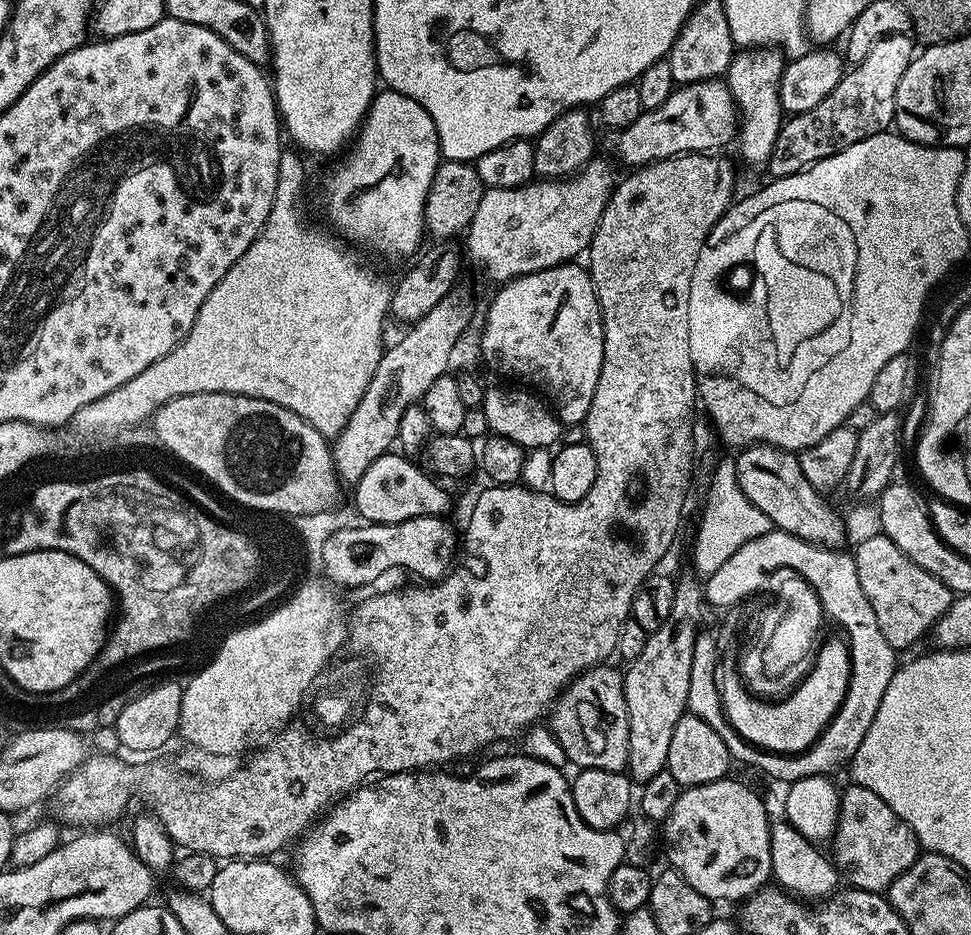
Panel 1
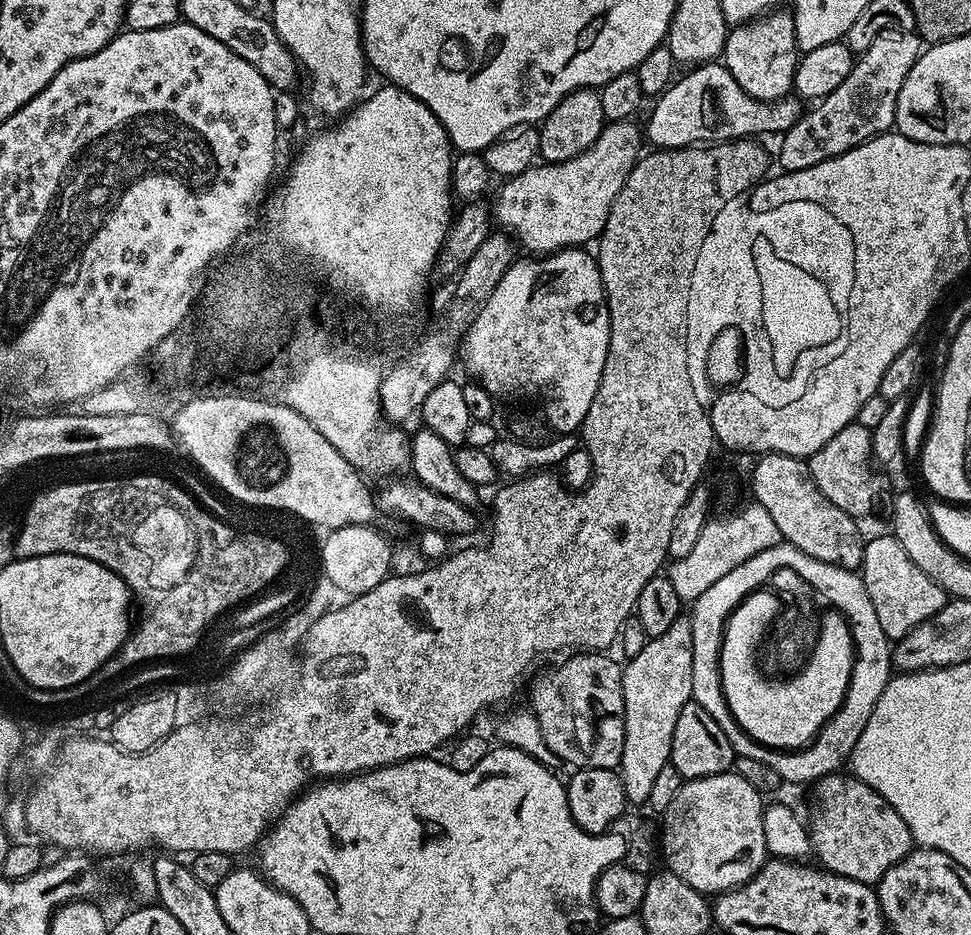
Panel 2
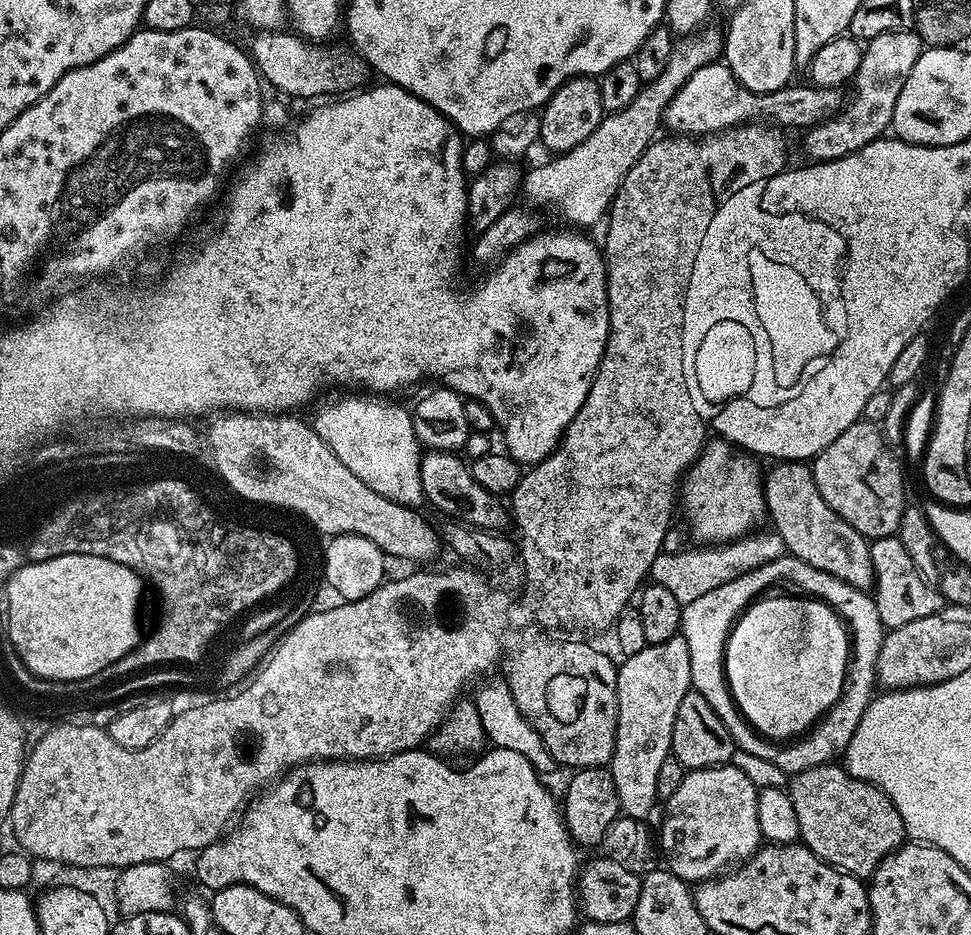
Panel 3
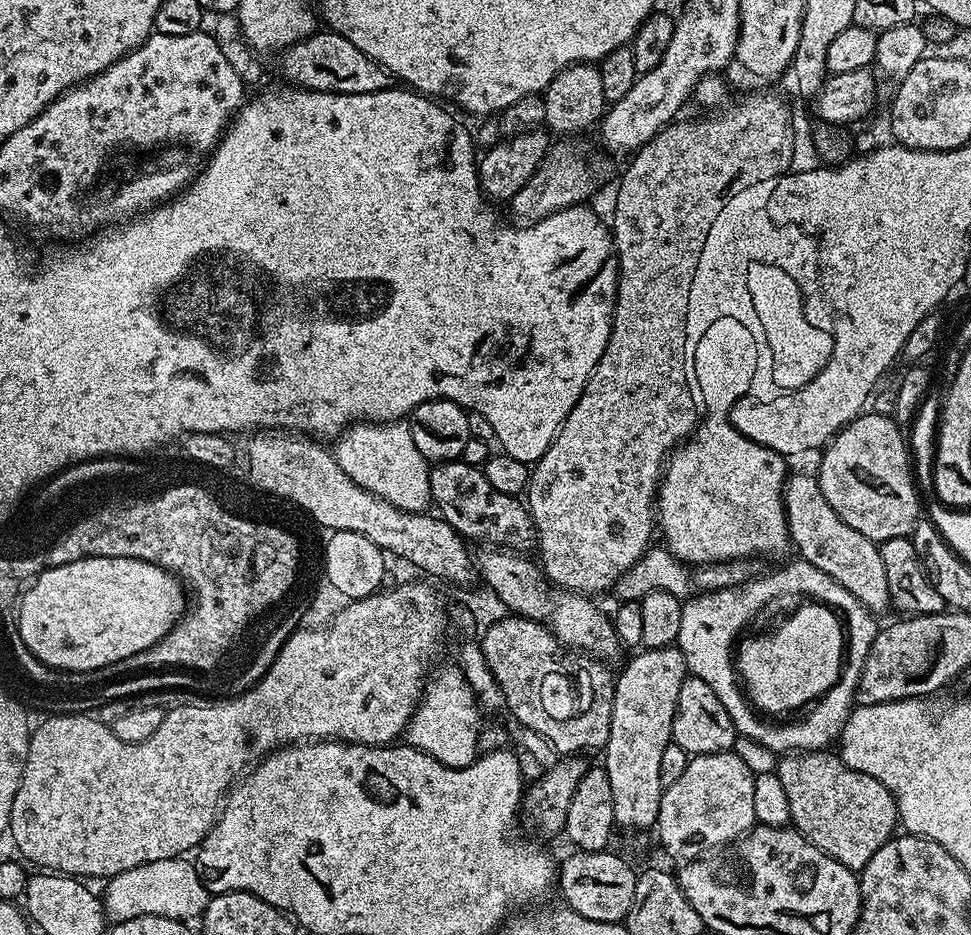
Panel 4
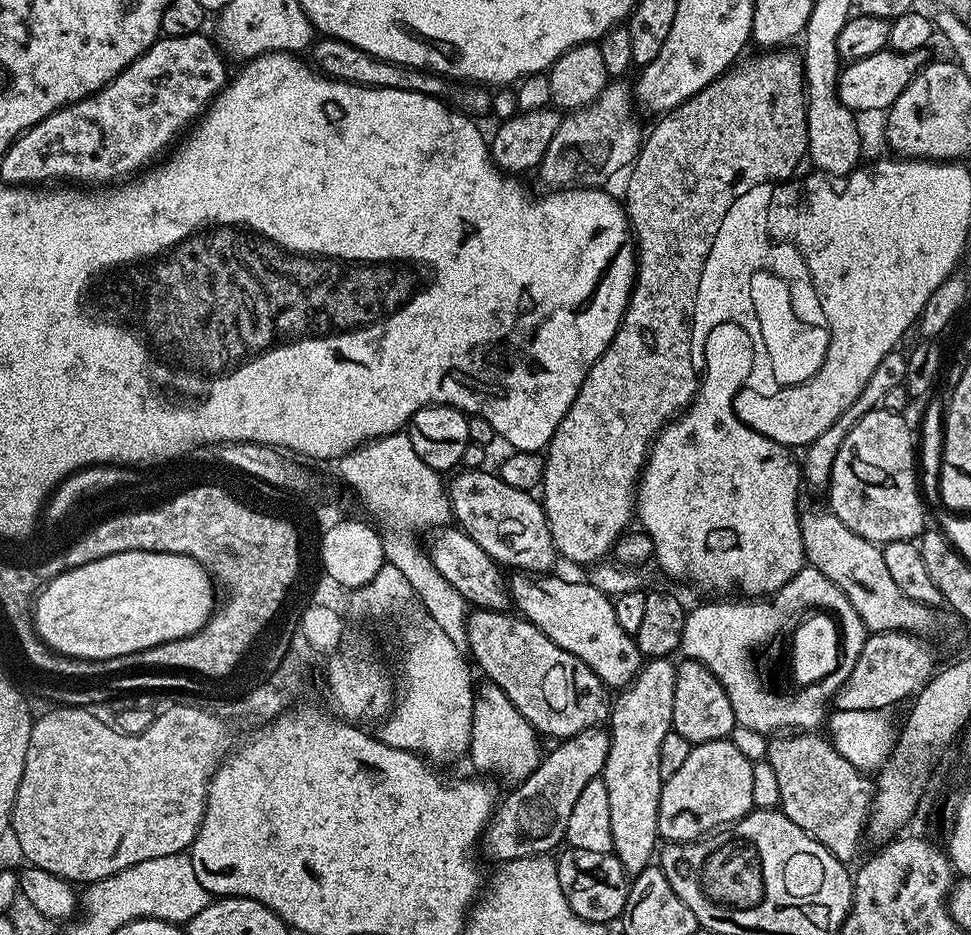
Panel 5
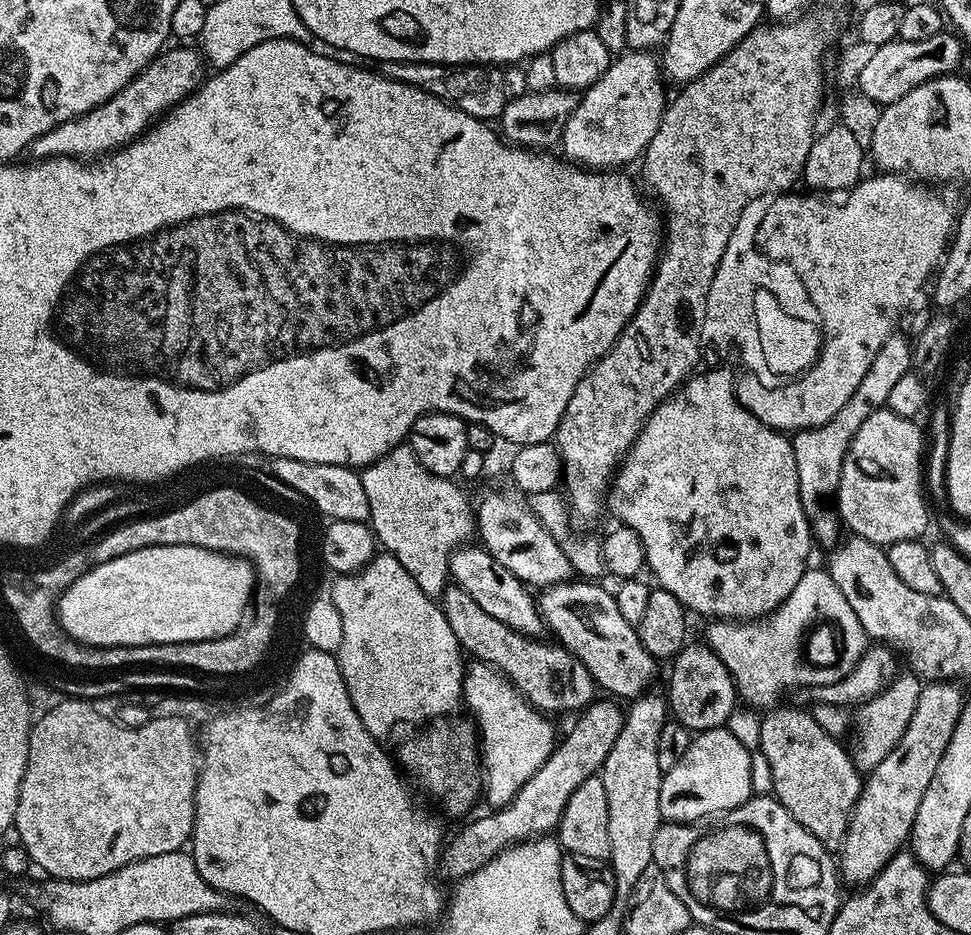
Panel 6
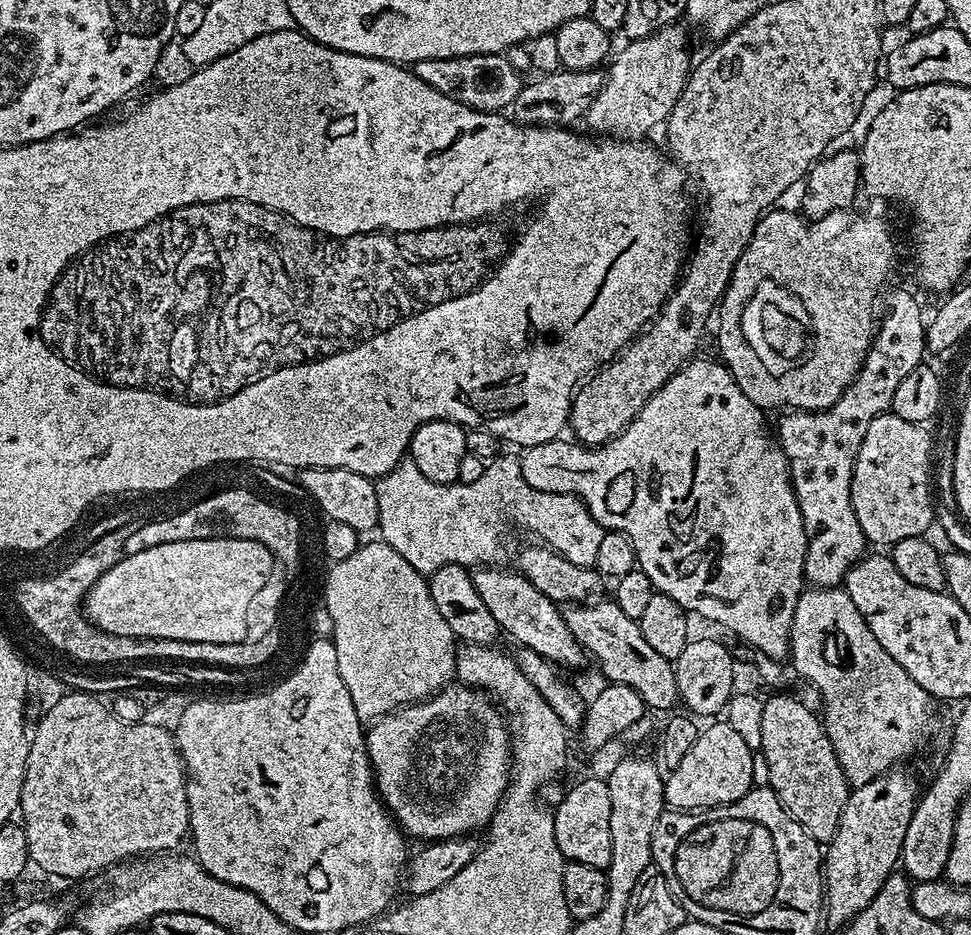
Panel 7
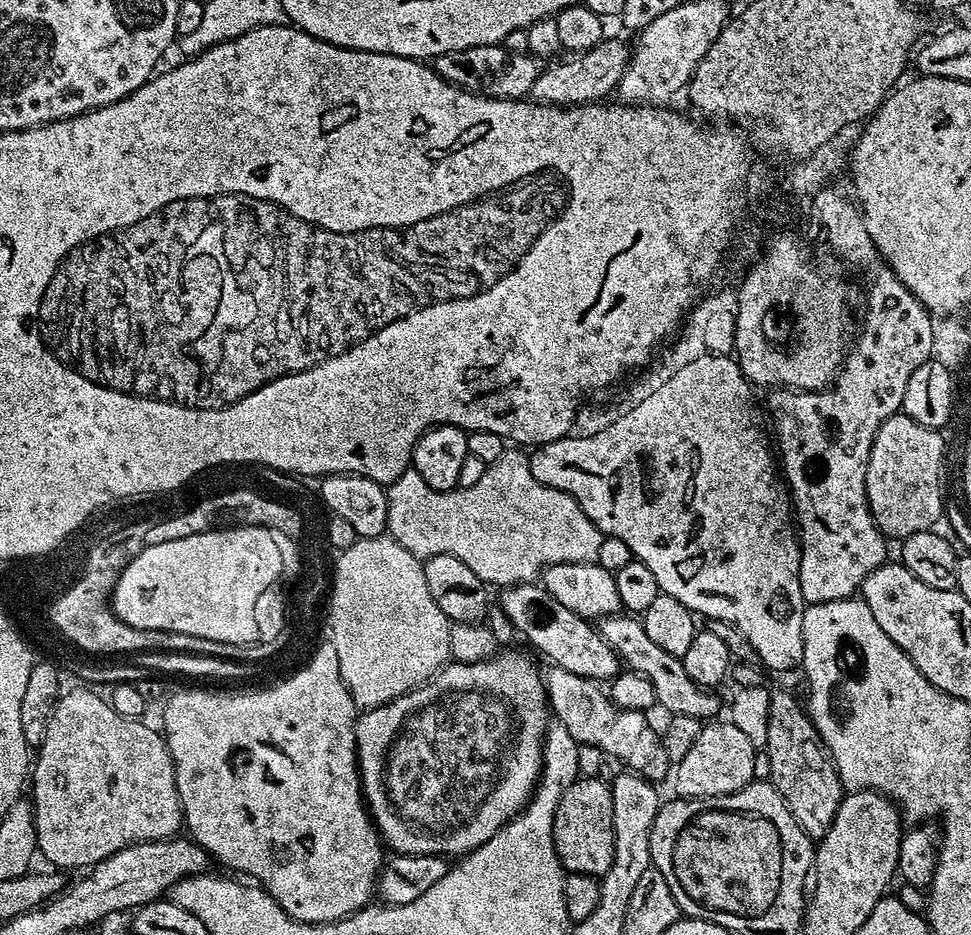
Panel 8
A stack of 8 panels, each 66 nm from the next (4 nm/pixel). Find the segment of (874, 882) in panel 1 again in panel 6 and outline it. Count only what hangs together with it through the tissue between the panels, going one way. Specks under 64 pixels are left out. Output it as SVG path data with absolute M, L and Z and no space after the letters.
M773 707L763 713L760 720L760 751L770 764L773 779L772 791L782 806L801 824L818 842L822 842L829 850L839 849L846 838L848 823L852 817L854 806L860 797L862 773L852 761L849 749L840 745L835 736L826 734L818 722L814 722L811 711L800 708Z

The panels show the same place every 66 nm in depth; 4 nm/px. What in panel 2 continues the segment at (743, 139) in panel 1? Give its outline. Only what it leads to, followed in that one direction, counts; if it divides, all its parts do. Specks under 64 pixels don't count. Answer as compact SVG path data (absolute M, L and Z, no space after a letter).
M776 10L771 14L758 16L755 20L748 21L747 24L733 27L728 33L722 53L722 63L730 70L730 74L734 74L734 82L738 82L738 86L742 86L746 94L758 100L780 100L793 91L792 82L796 73L797 59L794 18L788 10Z

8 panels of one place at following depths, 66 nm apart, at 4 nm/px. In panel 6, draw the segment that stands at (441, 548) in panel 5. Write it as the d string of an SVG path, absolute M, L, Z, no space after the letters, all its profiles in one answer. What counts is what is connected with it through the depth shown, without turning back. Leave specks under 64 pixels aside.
M461 546L448 559L451 583L457 588L466 590L466 594L470 594L470 598L474 598L474 602L478 602L478 606L482 606L482 610L490 614L490 618L498 622L506 622L510 630L520 632L529 638L543 637L546 625L540 616L537 597L533 595L528 585L514 574L510 574L510 570L506 570L506 566L502 566L502 562L498 562L498 558L490 555L485 548L472 547Z

